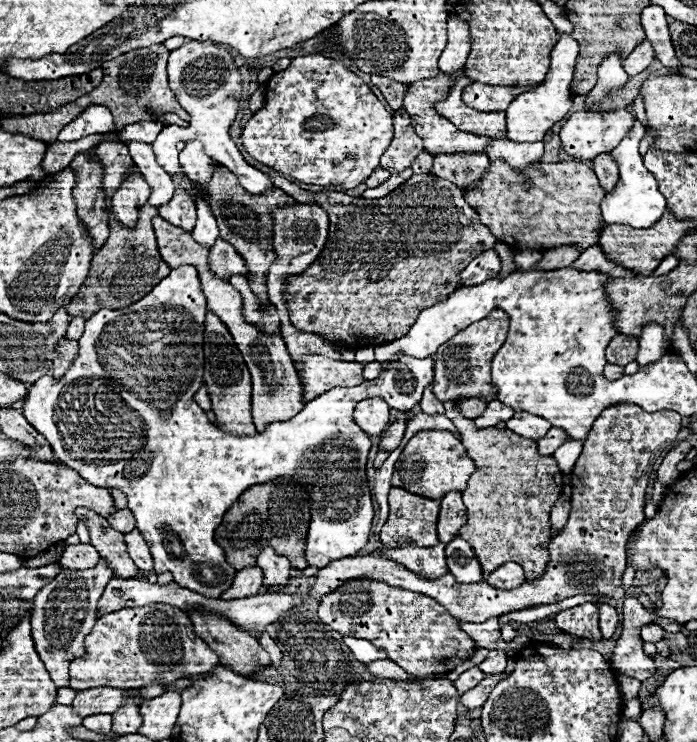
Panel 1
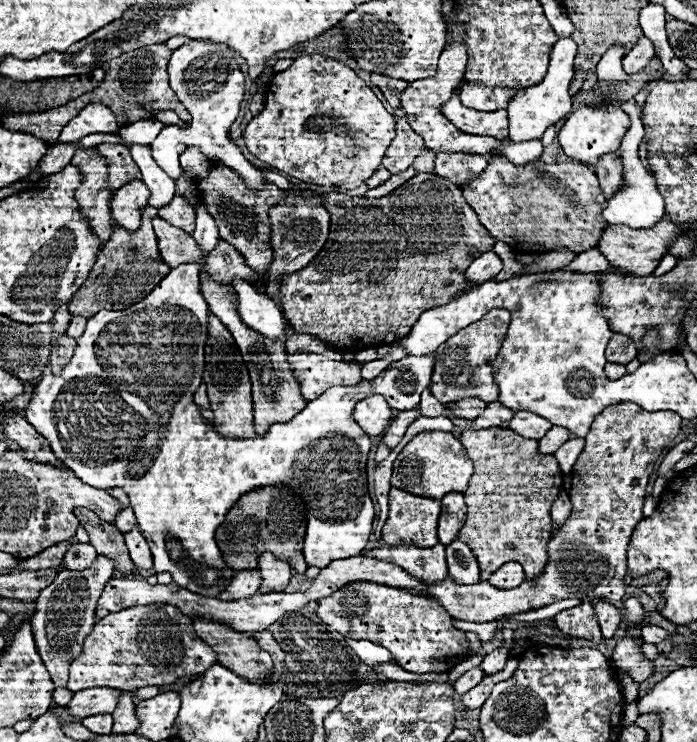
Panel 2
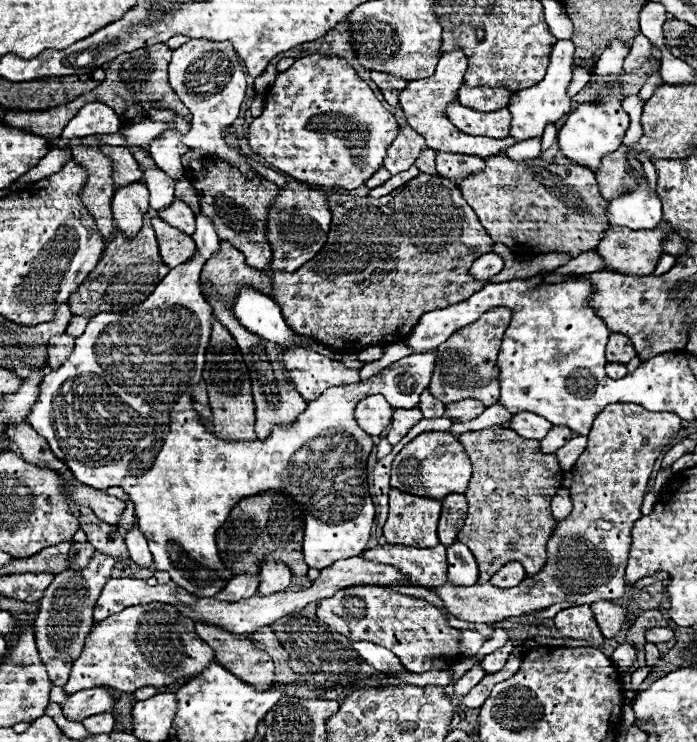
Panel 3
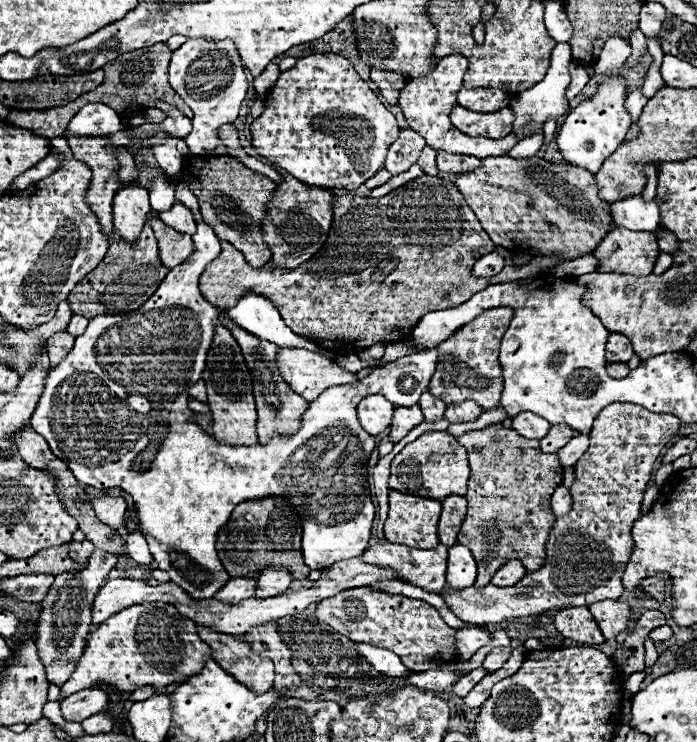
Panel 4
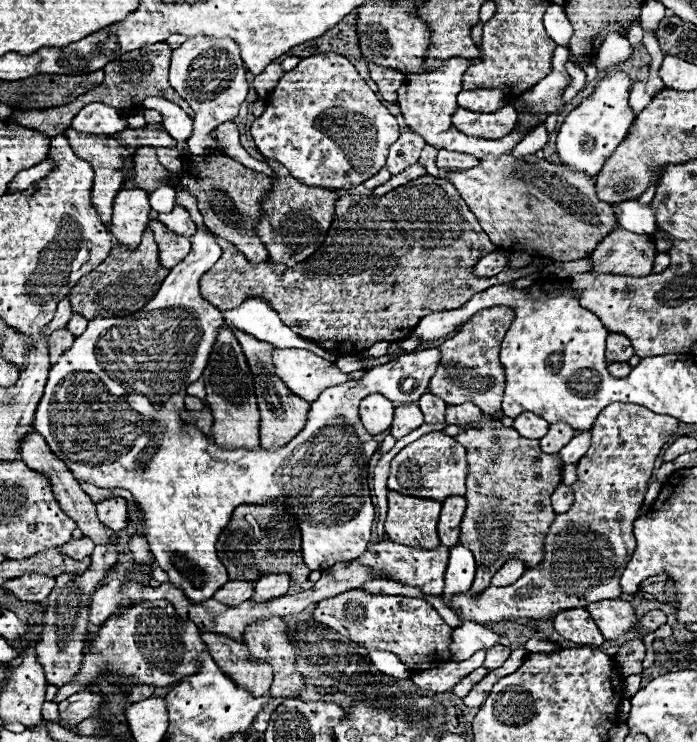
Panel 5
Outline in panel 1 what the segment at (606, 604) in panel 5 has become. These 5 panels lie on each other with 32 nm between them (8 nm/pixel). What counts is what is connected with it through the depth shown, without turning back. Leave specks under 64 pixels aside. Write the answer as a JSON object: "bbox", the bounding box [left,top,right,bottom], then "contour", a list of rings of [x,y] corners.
{"bbox":[596,604,620,638],"contour":[[[596,604],[598,606],[598,616],[600,616],[600,630],[604,638],[612,638],[612,634],[616,632],[618,624],[620,624],[620,616],[616,612],[614,606],[610,604]]]}

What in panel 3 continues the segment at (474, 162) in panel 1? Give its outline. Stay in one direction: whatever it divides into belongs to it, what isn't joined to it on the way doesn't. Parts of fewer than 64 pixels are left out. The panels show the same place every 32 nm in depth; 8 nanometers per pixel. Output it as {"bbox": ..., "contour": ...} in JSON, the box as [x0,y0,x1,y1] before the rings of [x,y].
{"bbox":[436,152,484,180],"contour":[[[438,152],[436,156],[436,170],[440,176],[450,180],[466,178],[468,174],[474,174],[474,170],[484,168],[484,158],[478,156],[466,156],[466,154],[450,154],[450,152]]]}

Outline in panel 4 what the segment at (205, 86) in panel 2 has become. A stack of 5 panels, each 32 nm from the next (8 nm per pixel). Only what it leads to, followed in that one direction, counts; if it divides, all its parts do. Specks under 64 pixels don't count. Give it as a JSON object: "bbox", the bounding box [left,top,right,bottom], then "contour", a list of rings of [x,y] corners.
{"bbox":[170,38,248,156],"contour":[[[190,38],[174,50],[170,60],[170,86],[180,98],[194,110],[192,132],[190,132],[190,154],[196,156],[228,156],[226,146],[218,140],[218,128],[238,118],[238,108],[246,98],[248,84],[240,54],[232,40],[212,38]]]}

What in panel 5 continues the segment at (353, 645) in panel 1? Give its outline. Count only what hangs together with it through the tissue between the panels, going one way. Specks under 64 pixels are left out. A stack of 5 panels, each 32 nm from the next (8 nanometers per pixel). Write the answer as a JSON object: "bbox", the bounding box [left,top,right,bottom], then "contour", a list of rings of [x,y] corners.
{"bbox":[368,650,412,676],"contour":[[[368,650],[368,656],[370,660],[376,664],[376,668],[382,672],[382,674],[388,674],[388,676],[410,676],[412,672],[400,662],[396,660],[394,654],[390,652],[382,652],[382,650]]]}

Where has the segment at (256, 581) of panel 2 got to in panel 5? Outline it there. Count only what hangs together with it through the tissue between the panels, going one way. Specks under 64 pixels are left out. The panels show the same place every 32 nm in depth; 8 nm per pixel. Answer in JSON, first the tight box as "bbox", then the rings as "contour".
{"bbox":[214,580,252,606],"contour":[[[234,580],[224,584],[216,594],[214,600],[220,600],[226,606],[240,606],[244,600],[252,598],[252,584],[244,582],[244,580]]]}

